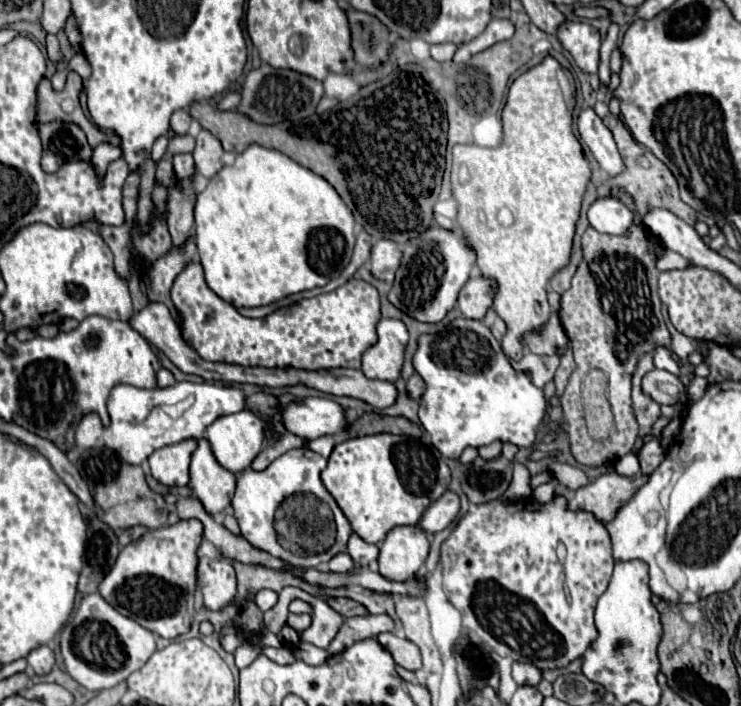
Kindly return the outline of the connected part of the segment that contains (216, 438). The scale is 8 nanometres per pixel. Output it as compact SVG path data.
M242 410L238 414L220 416L214 424L210 424L206 428L204 438L210 442L210 448L212 448L214 456L216 456L216 460L218 460L218 464L224 466L226 470L238 474L240 470L248 468L252 464L252 460L258 456L266 436L264 436L262 420L252 410Z

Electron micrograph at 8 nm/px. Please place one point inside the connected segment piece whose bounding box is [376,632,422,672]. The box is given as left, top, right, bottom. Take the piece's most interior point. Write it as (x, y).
(405, 653)

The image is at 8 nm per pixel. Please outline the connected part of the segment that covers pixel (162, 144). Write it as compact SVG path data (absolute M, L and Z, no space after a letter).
M162 136L154 142L154 148L152 148L152 160L158 164L162 160L162 156L166 154L166 148L168 148L168 138Z

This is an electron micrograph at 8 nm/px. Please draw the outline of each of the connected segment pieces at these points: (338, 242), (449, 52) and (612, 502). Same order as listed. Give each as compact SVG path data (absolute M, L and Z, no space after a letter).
M258 144L240 152L232 166L224 166L198 194L194 206L194 234L208 286L234 308L256 308L286 296L324 286L348 266L354 250L354 216L338 192L318 174L286 154Z
M436 44L430 48L430 52L432 52L432 58L436 62L448 62L454 56L456 46L454 44Z
M606 472L588 486L578 488L574 498L568 500L568 508L592 512L596 520L608 524L608 520L620 510L620 504L626 504L646 480L648 478L640 474L624 478L616 472Z

